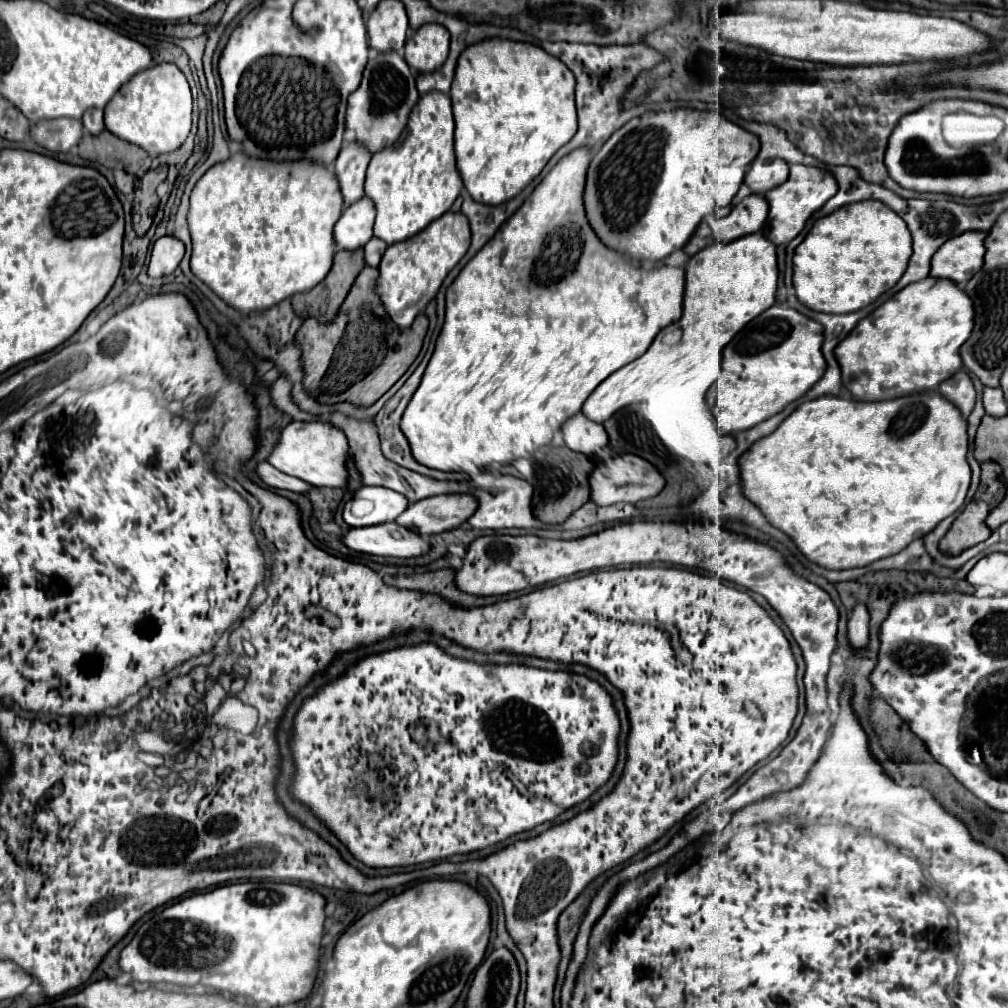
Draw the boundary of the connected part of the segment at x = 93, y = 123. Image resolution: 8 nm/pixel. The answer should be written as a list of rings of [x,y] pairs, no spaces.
[[[90,108],[90,110],[86,110],[82,122],[84,122],[84,128],[86,128],[90,134],[100,134],[100,132],[104,130],[102,110],[98,110],[98,108]]]

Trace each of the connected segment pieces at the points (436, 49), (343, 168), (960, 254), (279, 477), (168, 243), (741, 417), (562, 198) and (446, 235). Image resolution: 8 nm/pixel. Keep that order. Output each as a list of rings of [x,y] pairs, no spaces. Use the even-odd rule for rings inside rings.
[[[424,24],[406,40],[404,58],[418,72],[434,72],[446,60],[450,34],[442,24]]]
[[[358,140],[348,142],[340,150],[334,162],[334,172],[340,180],[344,206],[350,206],[352,202],[364,196],[364,174],[370,158],[372,158],[372,152]]]
[[[966,232],[960,234],[958,238],[950,238],[944,242],[942,250],[934,254],[932,270],[930,276],[934,278],[946,278],[956,284],[968,282],[984,264],[984,254],[986,254],[986,240],[988,232]]]
[[[262,462],[258,466],[258,474],[262,476],[262,480],[272,486],[272,488],[282,488],[282,490],[290,490],[290,492],[308,492],[312,490],[314,486],[300,480],[300,478],[294,478],[294,476],[288,476],[284,472],[278,472],[274,466],[270,466],[268,462]]]
[[[162,236],[152,246],[148,274],[154,278],[174,272],[184,256],[184,242],[174,236]]]
[[[774,304],[770,310],[754,318],[754,322],[750,322],[750,326],[746,326],[746,330],[720,352],[724,376],[716,384],[714,398],[714,414],[720,432],[734,434],[748,430],[804,396],[826,370],[820,350],[822,342],[824,326],[794,308]]]
[[[578,148],[566,154],[552,170],[550,170],[550,192],[532,192],[524,204],[508,218],[494,238],[460,270],[456,280],[446,290],[446,320],[442,332],[436,340],[434,354],[426,366],[422,382],[412,396],[406,414],[402,416],[402,432],[406,434],[410,448],[414,450],[414,458],[418,462],[446,472],[474,472],[492,462],[510,464],[516,458],[526,458],[534,454],[540,446],[550,444],[554,430],[558,430],[568,418],[580,412],[584,400],[594,392],[594,388],[606,380],[612,372],[626,366],[628,362],[642,356],[656,334],[678,322],[682,316],[682,296],[684,296],[684,268],[678,266],[658,266],[654,270],[644,270],[638,266],[628,264],[628,260],[602,244],[602,240],[592,230],[590,222],[586,220],[584,212],[584,184],[586,184],[586,170],[592,160],[592,150]]]
[[[446,212],[442,218],[436,218],[414,234],[408,240],[390,244],[382,256],[378,266],[378,294],[382,302],[386,302],[388,314],[402,328],[410,326],[414,318],[424,312],[426,304],[436,296],[446,274],[458,264],[458,260],[466,254],[470,246],[470,224],[462,212]]]

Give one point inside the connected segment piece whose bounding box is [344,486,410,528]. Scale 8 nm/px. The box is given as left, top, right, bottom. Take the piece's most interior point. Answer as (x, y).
(386, 505)

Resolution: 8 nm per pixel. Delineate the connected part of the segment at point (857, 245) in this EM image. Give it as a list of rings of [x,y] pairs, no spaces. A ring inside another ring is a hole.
[[[878,200],[846,204],[818,218],[796,248],[794,290],[802,304],[828,314],[850,314],[872,304],[904,274],[912,256],[912,236],[906,222]]]

